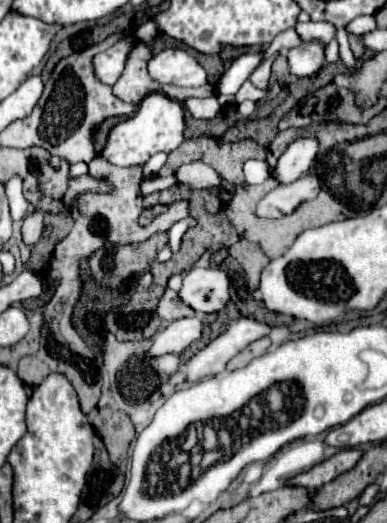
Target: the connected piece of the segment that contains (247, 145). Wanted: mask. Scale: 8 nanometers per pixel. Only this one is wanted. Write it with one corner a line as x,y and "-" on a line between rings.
198,137
184,141
174,153
168,155
164,167
160,169
160,175
170,175
170,171
176,171
178,165
186,163
186,155
192,155
192,149
196,153
196,159
210,165
218,175
230,185
230,187
244,187
244,173
242,163
246,159
266,159
266,151
262,145
258,145
254,139
244,139
236,143
222,143
216,137

